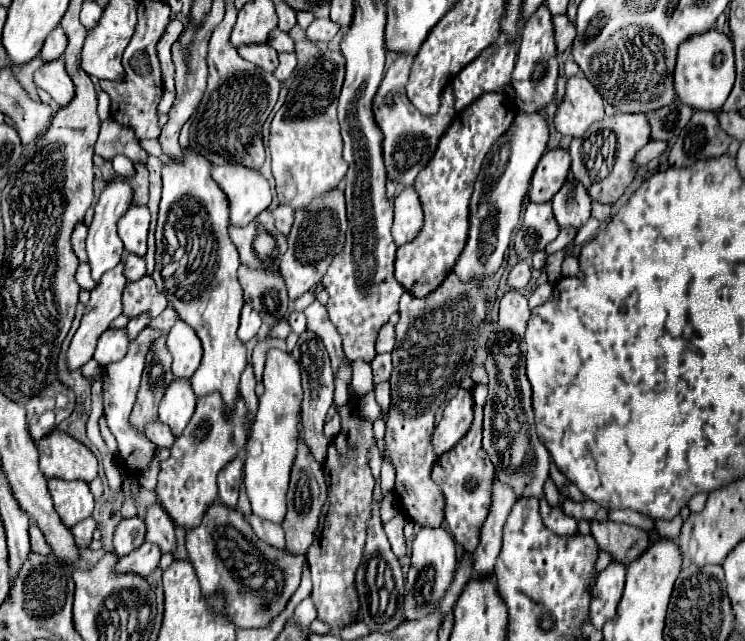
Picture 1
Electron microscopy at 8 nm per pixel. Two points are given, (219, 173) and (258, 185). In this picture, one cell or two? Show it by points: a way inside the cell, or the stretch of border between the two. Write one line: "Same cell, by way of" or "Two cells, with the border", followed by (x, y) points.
Same cell, by way of (237, 182)

